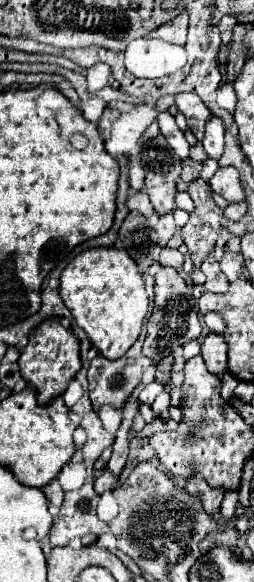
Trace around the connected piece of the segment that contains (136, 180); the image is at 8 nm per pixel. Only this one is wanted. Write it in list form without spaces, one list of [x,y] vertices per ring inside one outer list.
[[[129,158],[129,184],[133,190],[143,190],[143,166],[137,158]]]

